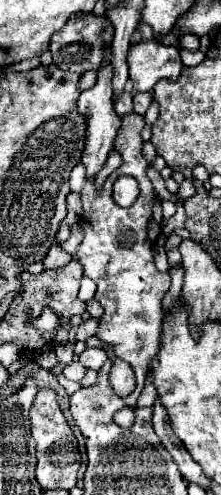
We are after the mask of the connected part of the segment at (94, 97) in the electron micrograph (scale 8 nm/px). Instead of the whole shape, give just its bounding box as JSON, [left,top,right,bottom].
[77,51,121,177]

